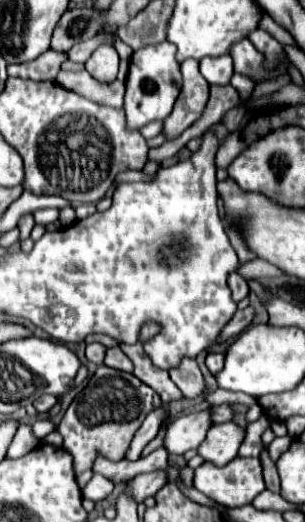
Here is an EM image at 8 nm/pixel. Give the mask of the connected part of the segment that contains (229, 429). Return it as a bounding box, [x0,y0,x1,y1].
[198,423,244,467]

